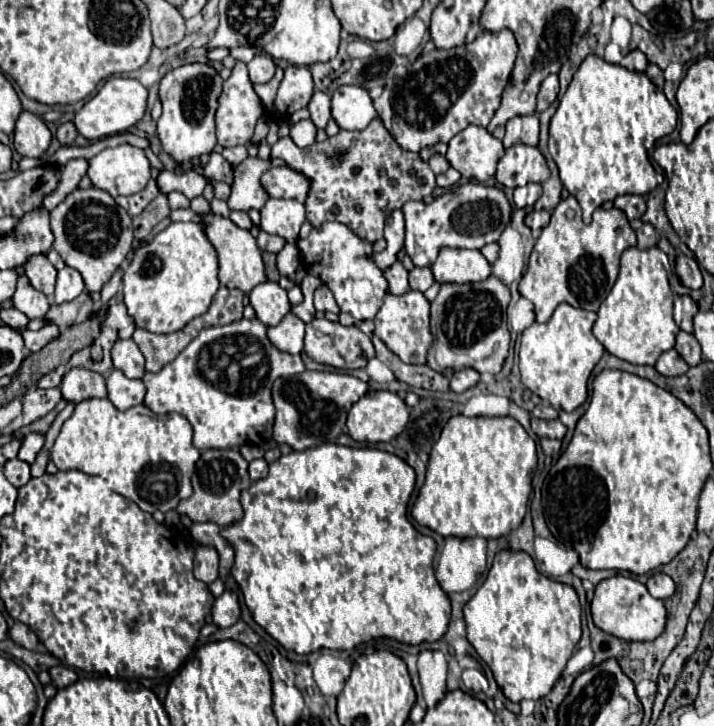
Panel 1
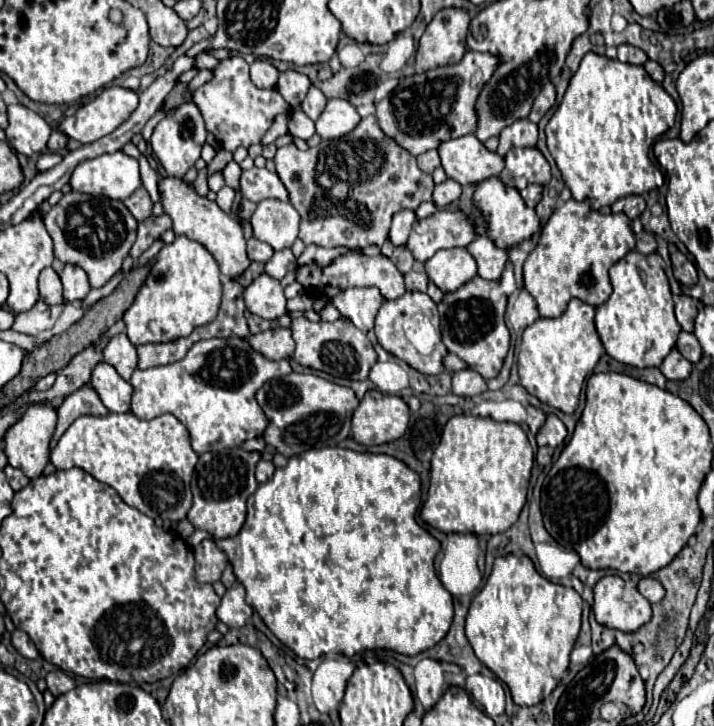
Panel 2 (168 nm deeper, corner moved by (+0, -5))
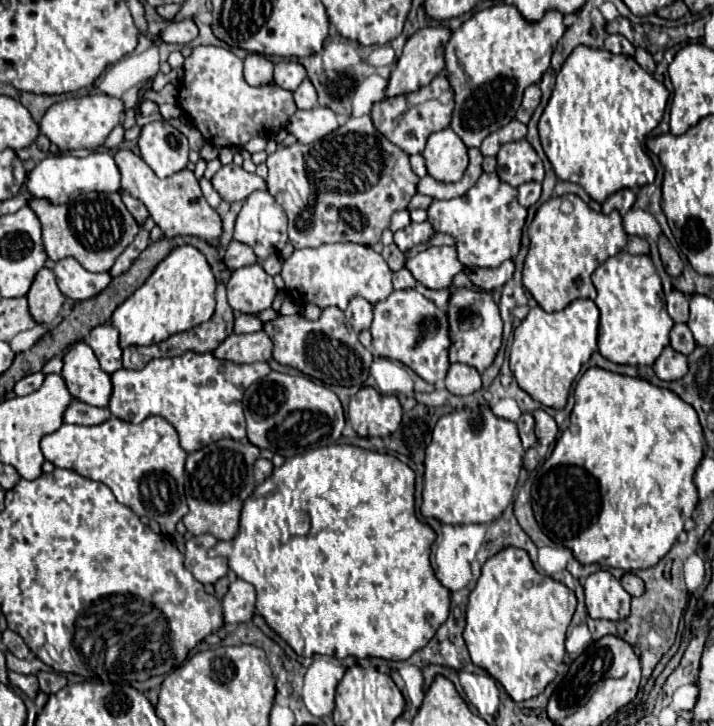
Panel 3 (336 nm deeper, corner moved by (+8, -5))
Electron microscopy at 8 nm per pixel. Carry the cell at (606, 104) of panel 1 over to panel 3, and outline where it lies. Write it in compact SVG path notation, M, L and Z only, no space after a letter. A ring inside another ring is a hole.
M576 46L558 72L552 96L538 122L540 142L548 160L552 162L556 176L560 180L580 184L588 196L600 204L616 190L653 183L656 170L650 156L646 154L644 142L650 130L660 124L669 98L666 86L644 68L640 68L632 56L612 54L600 48Z

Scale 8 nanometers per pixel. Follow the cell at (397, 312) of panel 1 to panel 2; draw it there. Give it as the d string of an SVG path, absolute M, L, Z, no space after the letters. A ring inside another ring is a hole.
M406 291L402 298L396 300L384 300L380 308L380 316L376 316L376 336L382 344L382 348L396 358L404 360L408 366L422 374L440 374L442 368L442 356L446 354L446 346L440 338L440 318L436 304L427 293L418 291Z

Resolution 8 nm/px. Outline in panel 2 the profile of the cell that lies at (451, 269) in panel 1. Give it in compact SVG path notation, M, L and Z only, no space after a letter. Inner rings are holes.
M466 248L438 250L426 264L428 278L442 292L456 292L460 286L478 276L478 266Z

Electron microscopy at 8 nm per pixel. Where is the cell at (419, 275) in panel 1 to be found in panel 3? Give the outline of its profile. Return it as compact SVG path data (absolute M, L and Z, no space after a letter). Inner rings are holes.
M400 268L400 270L394 272L392 284L394 284L394 290L404 290L404 288L414 288L416 280L414 280L414 276L406 268Z

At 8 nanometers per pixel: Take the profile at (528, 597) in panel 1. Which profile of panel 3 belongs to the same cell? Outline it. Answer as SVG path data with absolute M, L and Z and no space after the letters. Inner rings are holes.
M514 546L502 548L498 554L486 560L482 566L482 576L478 578L476 588L470 592L464 630L470 658L476 666L484 668L494 680L498 680L514 702L534 698L556 678L556 668L564 658L564 638L574 610L576 596L568 586L552 580L550 576L538 574L526 550Z

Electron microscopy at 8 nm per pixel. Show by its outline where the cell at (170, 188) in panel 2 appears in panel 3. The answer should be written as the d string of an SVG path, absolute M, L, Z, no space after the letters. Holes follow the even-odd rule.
M124 148L116 150L114 160L116 160L116 166L118 166L120 176L122 176L120 178L120 188L124 192L128 192L130 196L136 196L148 208L150 216L162 228L164 236L168 236L168 238L198 236L206 242L214 242L214 240L220 238L220 234L222 234L220 216L214 208L208 206L192 170L184 168L182 172L176 172L174 176L162 180L148 168L148 164L140 156L136 156L130 150L124 150Z

